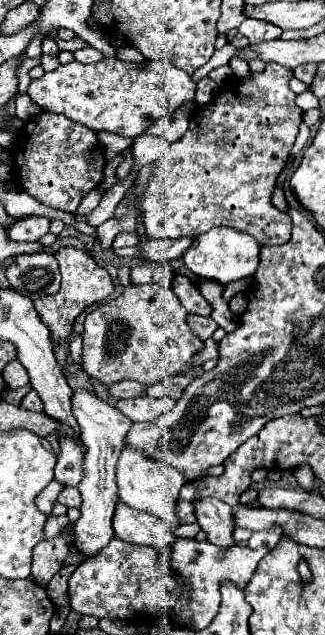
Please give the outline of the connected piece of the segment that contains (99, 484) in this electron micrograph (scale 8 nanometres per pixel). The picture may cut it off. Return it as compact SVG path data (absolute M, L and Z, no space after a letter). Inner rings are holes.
M76 390L72 394L72 412L80 424L82 442L86 446L86 458L84 458L86 476L78 484L82 504L80 504L80 518L74 522L74 534L76 534L78 552L88 558L88 556L96 556L114 538L112 512L118 500L114 470L116 470L116 462L122 450L124 436L128 434L132 420L128 420L122 412L108 406L106 402L102 402L98 396L90 394L88 390Z

